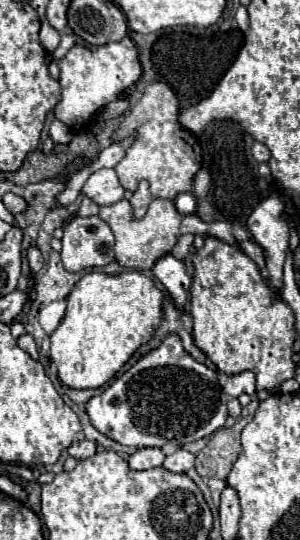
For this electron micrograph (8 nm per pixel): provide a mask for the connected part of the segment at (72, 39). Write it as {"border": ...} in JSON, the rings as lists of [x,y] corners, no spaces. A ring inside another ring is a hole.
{"border":[[[68,32],[66,36],[62,36],[60,46],[54,50],[54,56],[56,56],[56,58],[62,58],[62,56],[64,56],[64,54],[66,54],[66,52],[68,52],[68,50],[74,46],[74,44],[76,44],[76,36]]]}

